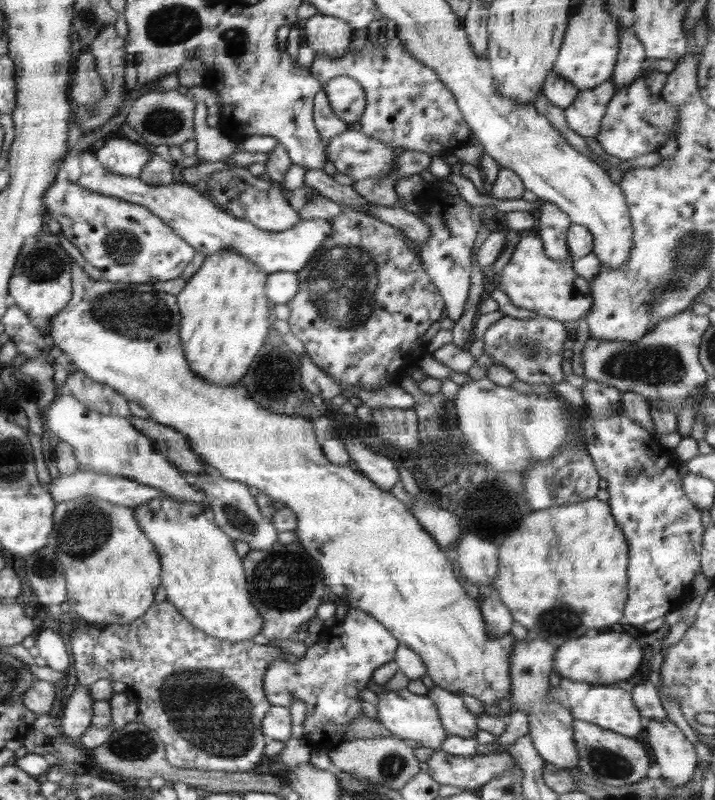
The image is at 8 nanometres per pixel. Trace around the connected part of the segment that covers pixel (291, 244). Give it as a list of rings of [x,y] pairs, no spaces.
[[[71,150],[70,153],[66,153],[62,161],[58,163],[58,176],[60,174],[64,179],[78,183],[86,190],[123,198],[126,202],[146,206],[152,214],[162,218],[166,226],[170,226],[182,240],[186,240],[196,252],[209,255],[226,249],[234,249],[267,273],[298,272],[320,252],[326,238],[334,234],[332,223],[322,218],[304,219],[296,226],[282,230],[282,232],[262,230],[250,221],[232,216],[201,194],[200,188],[182,182],[178,178],[170,184],[154,186],[139,176],[114,174],[98,162],[93,150],[81,152]]]

